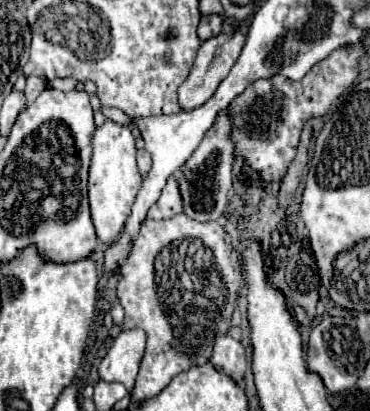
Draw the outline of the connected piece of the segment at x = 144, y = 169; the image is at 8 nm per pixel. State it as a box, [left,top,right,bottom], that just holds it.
[137,149,151,177]

